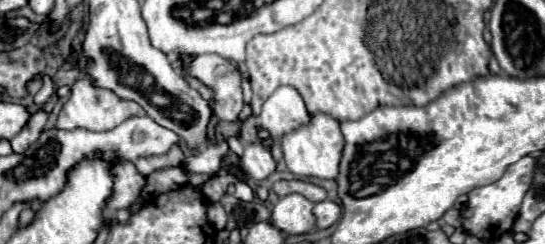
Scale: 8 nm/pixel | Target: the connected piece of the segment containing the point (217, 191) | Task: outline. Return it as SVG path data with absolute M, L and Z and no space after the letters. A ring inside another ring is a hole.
M220 173L211 178L202 188L203 194L210 202L217 202L227 192L230 184L236 184L239 178L235 174Z

